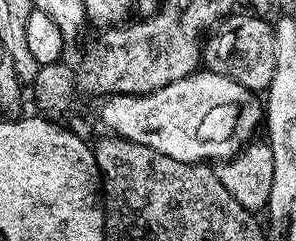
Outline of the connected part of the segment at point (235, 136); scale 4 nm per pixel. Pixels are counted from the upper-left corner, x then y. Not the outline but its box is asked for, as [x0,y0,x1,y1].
[97,69,263,163]

